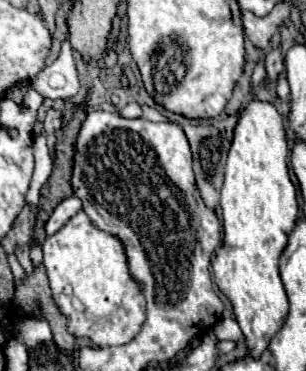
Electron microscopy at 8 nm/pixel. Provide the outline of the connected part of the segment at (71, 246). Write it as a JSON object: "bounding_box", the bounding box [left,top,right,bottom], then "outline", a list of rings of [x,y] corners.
{"bounding_box":[41,211,145,347],"outline":[[[79,211],[65,223],[63,229],[47,237],[41,249],[55,305],[67,317],[67,331],[73,337],[87,337],[99,347],[109,347],[129,343],[139,333],[139,327],[145,321],[145,297],[141,293],[141,285],[129,273],[127,257],[117,237],[93,227],[91,219]]]}

